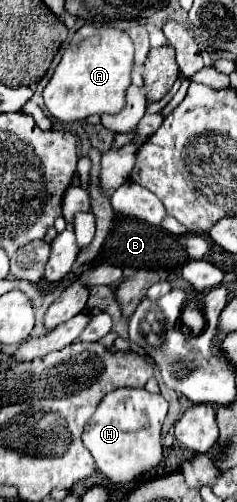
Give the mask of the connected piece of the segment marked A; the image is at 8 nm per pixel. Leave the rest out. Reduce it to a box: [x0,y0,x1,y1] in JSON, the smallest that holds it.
[43,25,133,123]

